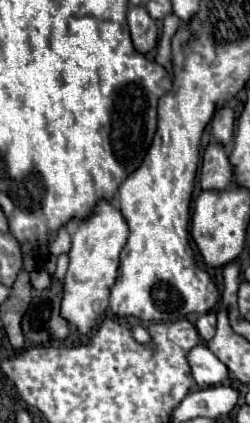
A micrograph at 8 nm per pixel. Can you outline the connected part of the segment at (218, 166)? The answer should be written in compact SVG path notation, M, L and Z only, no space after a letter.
M211 141L203 153L201 187L203 189L227 189L233 183L233 167L229 163L227 149L221 143Z

